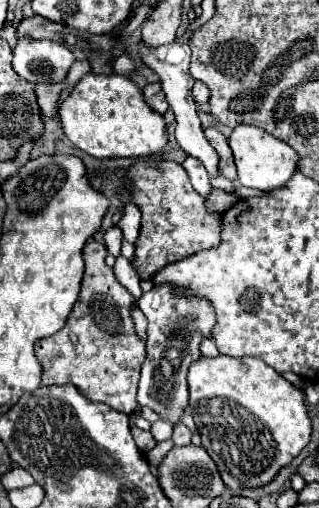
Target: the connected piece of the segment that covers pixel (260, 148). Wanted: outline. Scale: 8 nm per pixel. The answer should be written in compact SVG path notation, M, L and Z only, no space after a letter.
M237 125L229 137L229 147L233 149L239 181L245 187L269 193L285 187L287 181L297 173L297 163L299 163L297 151L263 129L251 125Z

